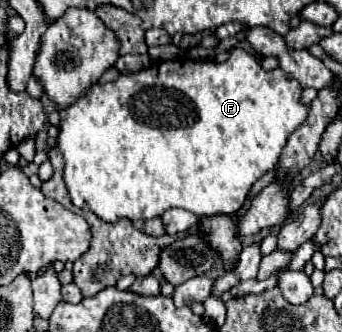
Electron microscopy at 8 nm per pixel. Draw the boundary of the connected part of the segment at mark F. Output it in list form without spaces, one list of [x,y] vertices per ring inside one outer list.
[[[235,47],[229,51],[229,59],[223,63],[213,63],[213,61],[163,61],[163,63],[153,63],[139,73],[121,73],[115,81],[105,83],[105,85],[93,85],[91,93],[81,95],[73,105],[61,109],[61,125],[59,125],[59,137],[57,137],[57,147],[65,159],[65,171],[63,171],[63,181],[69,189],[71,203],[79,209],[93,211],[99,219],[107,223],[115,223],[119,219],[153,219],[161,217],[165,211],[173,207],[187,209],[195,213],[197,217],[211,217],[211,215],[233,215],[243,203],[253,187],[253,183],[267,173],[277,161],[279,155],[289,139],[289,135],[305,121],[307,117],[307,105],[299,103],[301,97],[301,85],[293,79],[287,79],[281,69],[275,71],[265,71],[255,55],[249,51]]]

